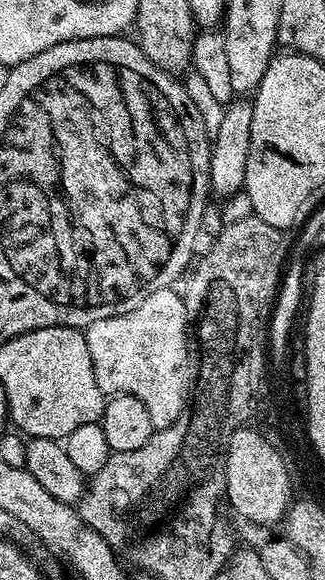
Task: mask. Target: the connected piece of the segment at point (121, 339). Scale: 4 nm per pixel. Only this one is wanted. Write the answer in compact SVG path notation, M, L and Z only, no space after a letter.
M171 288L150 292L150 296L146 296L138 308L110 316L106 320L94 320L94 324L84 330L84 339L90 348L90 360L94 364L94 380L98 380L98 388L102 388L105 396L138 396L138 400L146 404L146 412L150 412L150 424L154 424L156 431L170 428L170 424L178 420L184 406L187 406L187 334L188 307L185 299L176 295Z

